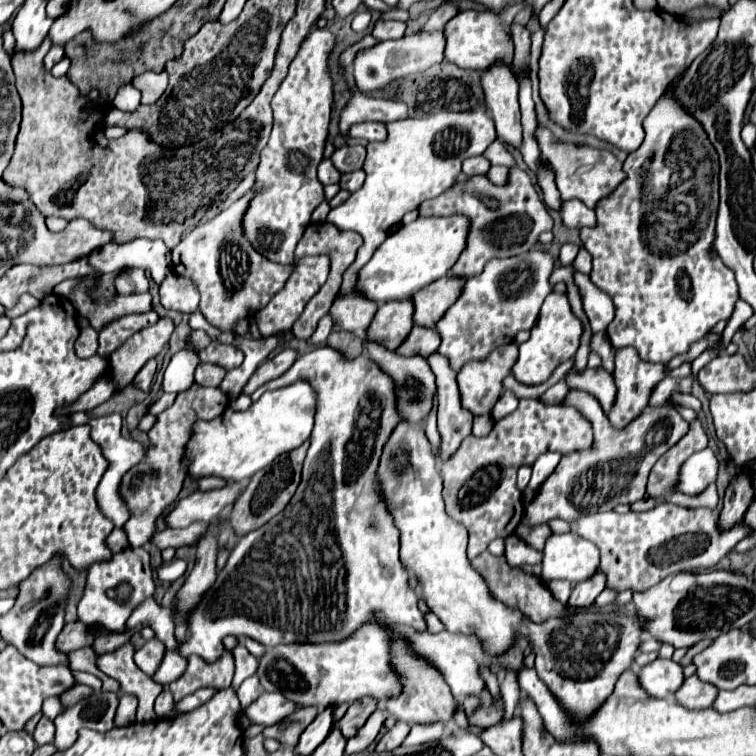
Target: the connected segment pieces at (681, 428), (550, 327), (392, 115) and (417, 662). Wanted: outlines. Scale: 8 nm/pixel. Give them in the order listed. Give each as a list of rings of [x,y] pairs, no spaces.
[[[570,391],[562,403],[578,407],[584,419],[592,425],[594,445],[588,451],[578,451],[562,457],[554,473],[542,483],[534,501],[528,503],[522,517],[522,525],[526,527],[536,527],[552,519],[564,519],[572,523],[574,519],[588,513],[612,511],[618,503],[630,505],[644,499],[652,465],[688,431],[688,423],[680,417],[680,413],[666,405],[656,409],[646,407],[640,419],[634,419],[624,431],[616,431],[610,427],[608,417],[592,395],[584,391]]]
[[[552,291],[540,309],[540,315],[538,315],[536,325],[532,327],[530,339],[520,345],[520,355],[512,367],[512,375],[516,377],[516,381],[520,381],[524,385],[540,385],[540,383],[548,381],[552,377],[554,369],[576,353],[576,349],[580,345],[580,335],[582,335],[582,323],[572,313],[568,297]]]
[[[352,87],[352,97],[342,109],[338,125],[340,125],[340,133],[346,137],[348,127],[354,123],[362,123],[368,119],[382,119],[382,123],[388,123],[388,121],[398,121],[404,117],[408,117],[406,103],[366,97],[356,87]]]
[[[394,643],[394,661],[392,661],[392,665],[394,665],[394,669],[398,671],[398,675],[404,683],[404,691],[398,699],[392,699],[392,701],[386,703],[386,711],[392,717],[396,717],[398,721],[404,721],[404,723],[420,723],[420,725],[444,723],[446,733],[450,733],[450,725],[452,725],[454,713],[460,707],[460,703],[452,697],[450,687],[440,677],[440,673],[434,667],[430,667],[426,661],[414,657],[404,643]]]

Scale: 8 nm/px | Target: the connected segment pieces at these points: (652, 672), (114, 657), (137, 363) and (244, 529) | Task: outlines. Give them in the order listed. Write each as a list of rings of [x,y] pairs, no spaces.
[[[656,659],[654,663],[636,669],[640,685],[658,699],[666,699],[668,695],[674,695],[682,683],[684,683],[684,667],[676,661],[664,661]]]
[[[126,643],[112,653],[98,656],[97,667],[102,673],[120,683],[122,693],[132,693],[138,697],[136,722],[150,723],[158,719],[154,713],[154,701],[162,691],[162,687],[148,675],[144,675],[144,671],[136,667],[132,657],[134,657],[134,647]]]
[[[162,317],[156,325],[134,333],[122,347],[116,349],[116,353],[110,355],[110,373],[116,389],[134,381],[136,373],[146,365],[146,361],[156,357],[166,347],[172,331],[172,319]]]
[[[304,441],[296,451],[290,451],[288,455],[280,455],[280,459],[276,459],[276,463],[272,463],[270,467],[266,467],[264,471],[258,471],[248,487],[244,489],[244,495],[240,495],[240,499],[236,499],[232,515],[228,519],[228,523],[232,525],[232,529],[236,531],[238,537],[262,527],[266,521],[270,521],[272,517],[276,517],[292,499],[298,483],[300,483],[300,471],[302,471],[302,461],[306,457],[310,443]]]

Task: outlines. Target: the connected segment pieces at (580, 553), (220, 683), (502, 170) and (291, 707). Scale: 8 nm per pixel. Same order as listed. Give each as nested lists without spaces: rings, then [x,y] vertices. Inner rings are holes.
[[[578,533],[552,535],[544,547],[542,577],[546,581],[564,579],[572,585],[590,579],[600,569],[600,549]]]
[[[226,651],[216,663],[206,663],[204,659],[192,655],[188,659],[188,669],[184,671],[184,675],[170,683],[170,691],[174,695],[174,701],[180,701],[182,697],[202,687],[212,687],[220,691],[224,687],[230,687],[232,675],[234,675],[234,659],[230,651]]]
[[[494,165],[494,167],[490,167],[490,171],[488,171],[488,177],[490,177],[490,181],[492,181],[492,183],[498,183],[498,185],[502,185],[502,183],[506,183],[506,181],[508,181],[508,167]]]
[[[262,693],[250,707],[244,709],[252,723],[262,723],[266,727],[282,721],[292,711],[296,711],[296,705],[280,693]]]

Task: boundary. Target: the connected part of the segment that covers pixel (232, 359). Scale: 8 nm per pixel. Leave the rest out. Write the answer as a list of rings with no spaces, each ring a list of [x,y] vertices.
[[[214,341],[200,351],[200,360],[204,361],[204,363],[220,365],[220,367],[230,371],[234,367],[240,367],[244,360],[244,354],[235,346]]]

